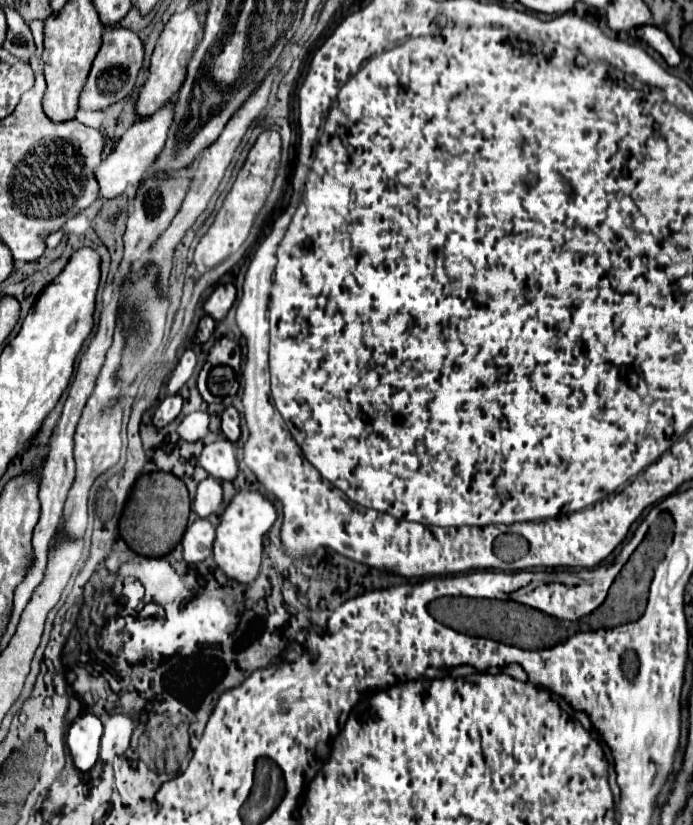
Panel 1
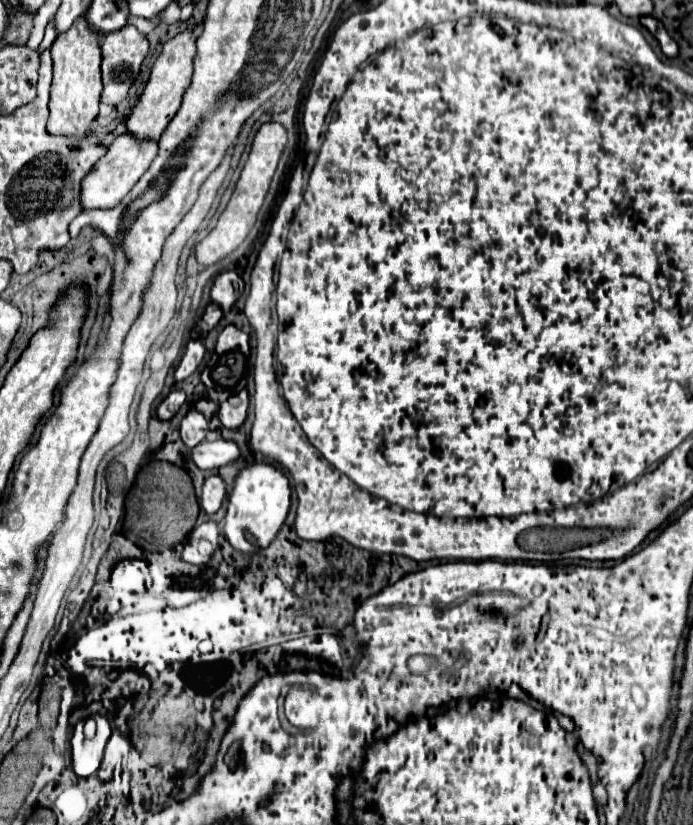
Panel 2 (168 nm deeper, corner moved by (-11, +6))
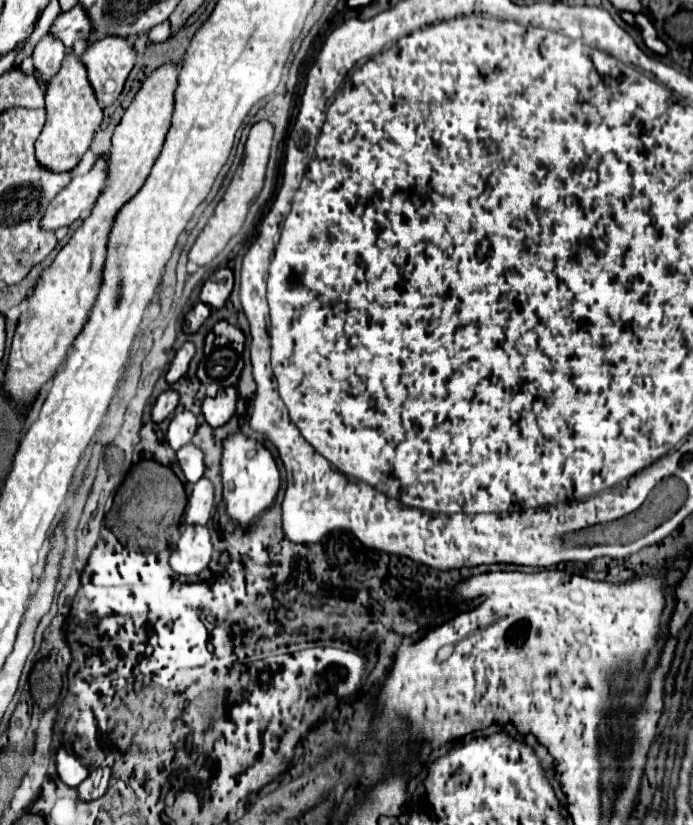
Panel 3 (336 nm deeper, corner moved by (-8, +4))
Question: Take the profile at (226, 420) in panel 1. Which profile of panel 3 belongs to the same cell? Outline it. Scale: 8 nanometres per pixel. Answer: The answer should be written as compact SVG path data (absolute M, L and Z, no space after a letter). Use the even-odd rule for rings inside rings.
M222 388L222 390L218 390L216 398L206 396L202 402L204 420L212 428L226 424L232 418L234 410L236 410L236 390L234 388Z

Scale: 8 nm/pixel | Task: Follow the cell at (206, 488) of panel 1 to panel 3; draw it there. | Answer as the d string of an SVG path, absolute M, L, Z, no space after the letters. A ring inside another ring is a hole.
M200 478L192 494L188 496L188 504L184 510L184 520L186 524L206 524L210 520L210 512L214 506L214 488L208 478Z

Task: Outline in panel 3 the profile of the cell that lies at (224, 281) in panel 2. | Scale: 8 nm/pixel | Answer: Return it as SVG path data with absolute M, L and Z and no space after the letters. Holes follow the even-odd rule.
M230 268L216 270L202 286L200 300L212 308L222 308L234 286L234 274Z

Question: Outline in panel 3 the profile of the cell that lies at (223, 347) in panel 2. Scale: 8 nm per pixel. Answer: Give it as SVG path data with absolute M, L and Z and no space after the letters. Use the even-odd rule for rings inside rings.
M223 319L214 326L213 332L216 336L214 341L215 348L220 348L220 346L236 348L242 355L245 349L246 338L239 328Z

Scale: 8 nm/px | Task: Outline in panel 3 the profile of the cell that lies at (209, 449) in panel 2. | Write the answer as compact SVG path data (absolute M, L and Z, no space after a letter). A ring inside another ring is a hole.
M186 444L176 452L178 464L186 476L188 482L198 482L202 478L202 470L204 470L204 454L200 448L196 448L194 444Z

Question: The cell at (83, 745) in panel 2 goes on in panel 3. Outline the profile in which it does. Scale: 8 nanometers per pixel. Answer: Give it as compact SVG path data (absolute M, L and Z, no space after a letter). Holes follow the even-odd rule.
M58 748L56 752L56 770L60 780L70 788L76 788L88 776L88 768L78 760L76 754L68 752L66 748Z

